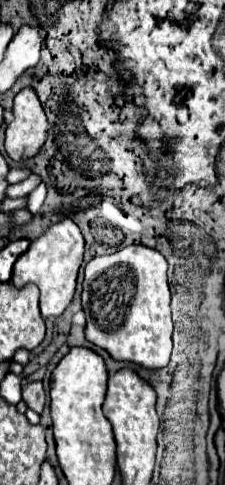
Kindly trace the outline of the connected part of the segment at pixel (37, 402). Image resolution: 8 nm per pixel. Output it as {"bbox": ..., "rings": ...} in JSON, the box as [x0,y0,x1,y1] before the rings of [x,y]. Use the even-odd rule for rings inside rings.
{"bbox":[23,381,45,413],"rings":[[[31,381],[23,385],[23,401],[37,413],[43,411],[45,407],[45,391],[43,391],[43,381]]]}

